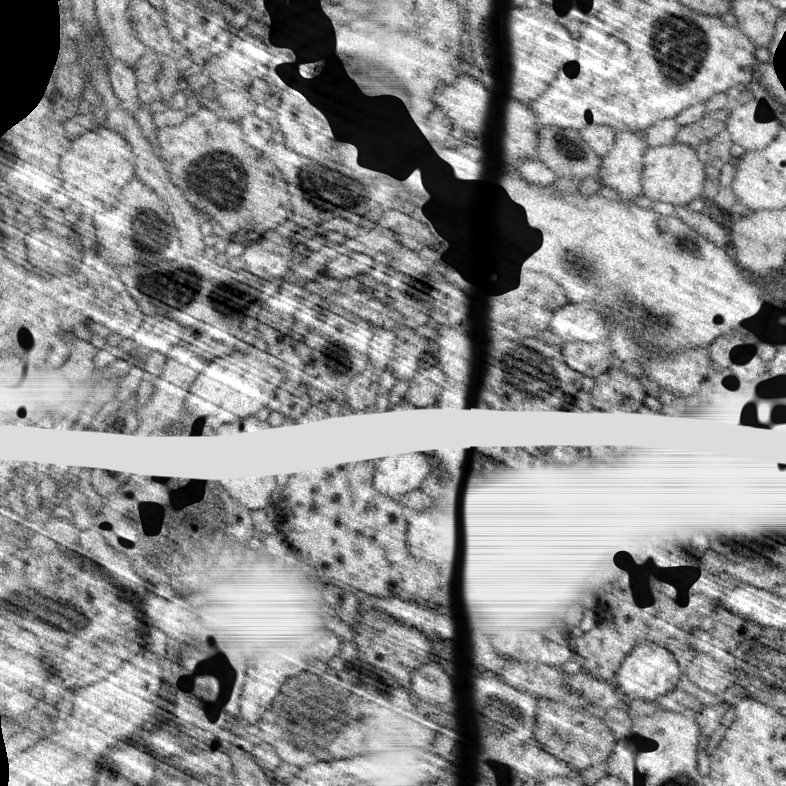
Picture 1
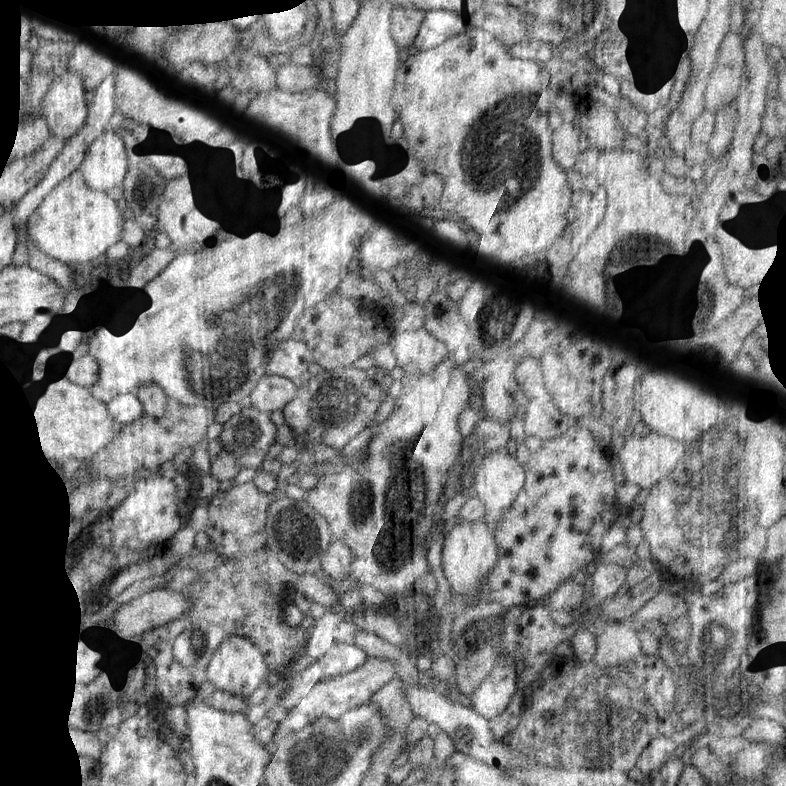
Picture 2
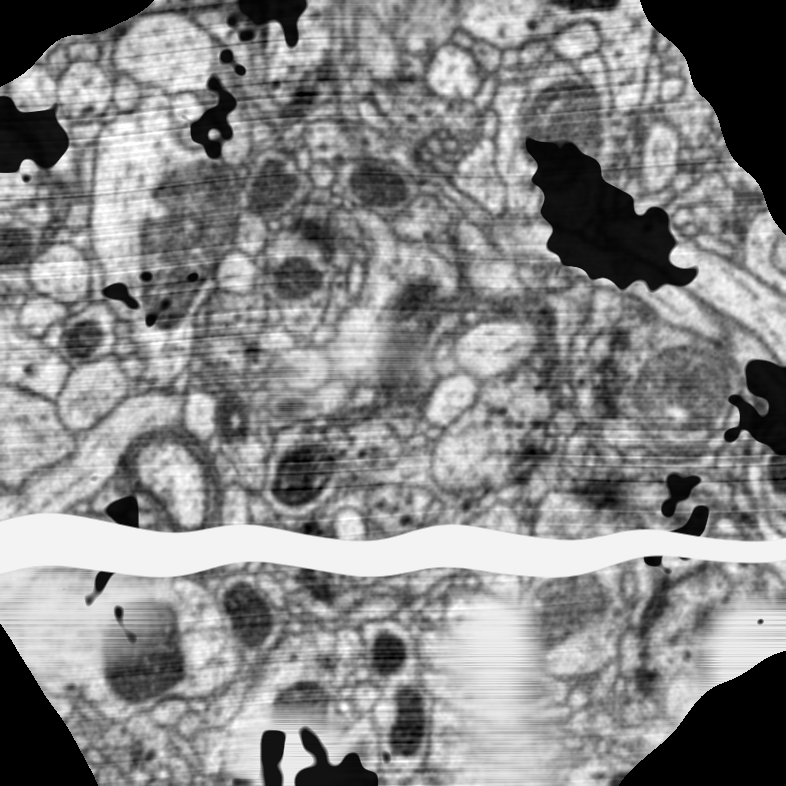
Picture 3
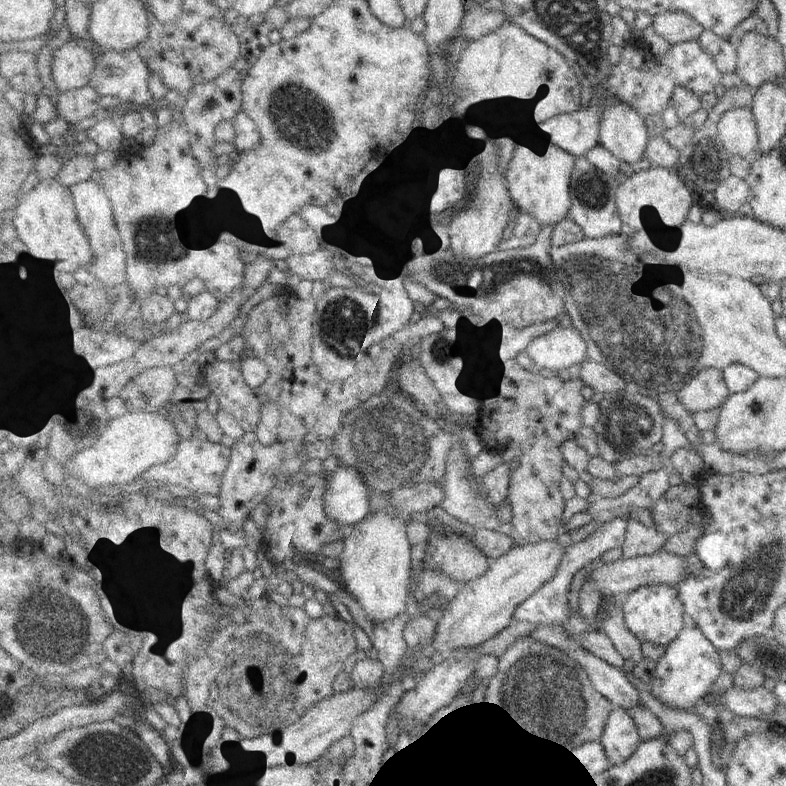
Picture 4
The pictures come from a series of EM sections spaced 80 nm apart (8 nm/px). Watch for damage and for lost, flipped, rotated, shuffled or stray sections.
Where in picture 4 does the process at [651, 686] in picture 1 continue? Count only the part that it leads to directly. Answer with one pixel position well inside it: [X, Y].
[657, 615]

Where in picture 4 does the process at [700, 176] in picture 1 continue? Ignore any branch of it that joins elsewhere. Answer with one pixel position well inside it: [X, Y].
[652, 200]

